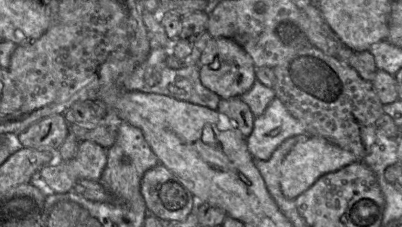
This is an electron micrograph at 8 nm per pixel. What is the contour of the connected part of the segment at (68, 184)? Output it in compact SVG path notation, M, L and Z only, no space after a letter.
M84 140L79 142L78 152L73 159L63 161L54 158L49 165L39 170L39 174L48 193L66 193L73 190L79 179L99 181L106 164L107 149L95 142Z

